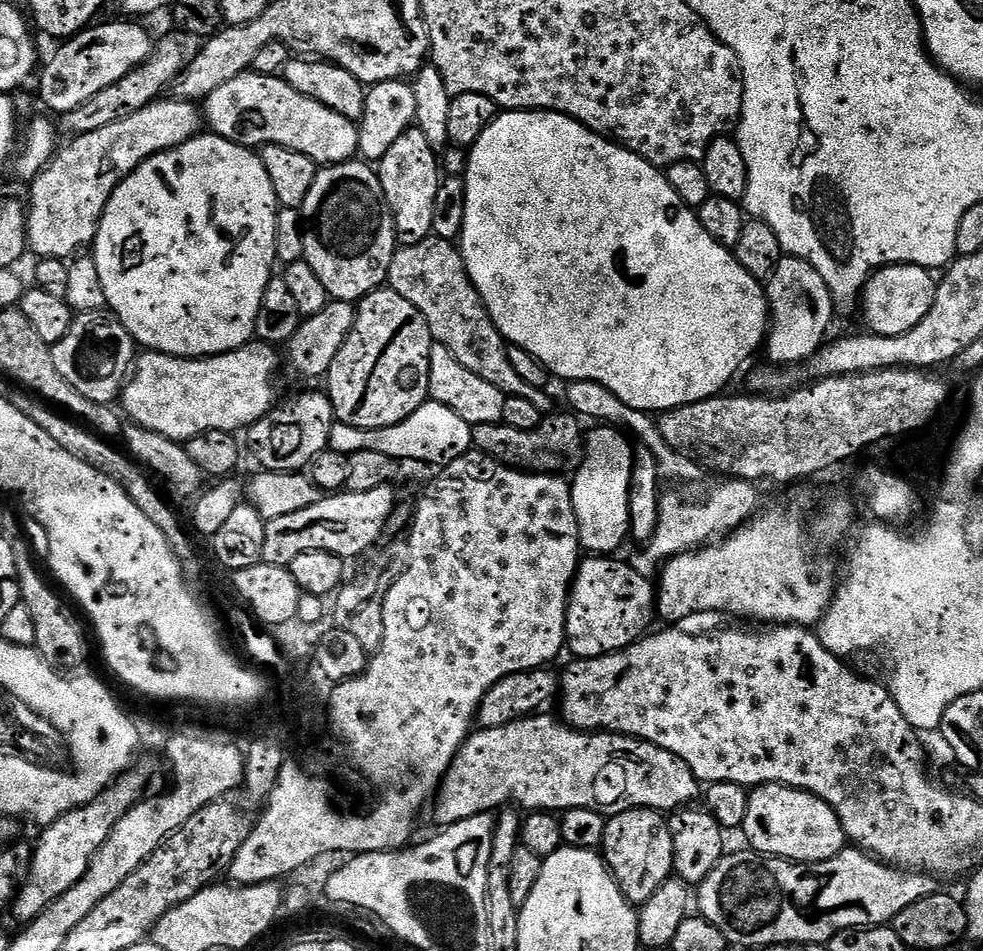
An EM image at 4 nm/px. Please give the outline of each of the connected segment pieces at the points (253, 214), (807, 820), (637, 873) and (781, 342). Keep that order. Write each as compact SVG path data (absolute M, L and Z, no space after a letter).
M201 134L193 140L187 140L180 148L171 148L169 152L160 152L150 157L112 191L112 197L110 202L106 202L106 210L96 231L96 239L90 248L92 261L98 266L98 278L102 278L105 305L122 322L122 326L126 326L137 345L149 352L161 352L181 358L203 358L238 350L249 343L250 338L255 337L258 306L262 306L262 294L274 278L272 267L277 267L278 264L274 250L277 211L270 174L266 174L266 166L262 166L259 155L251 148L244 148L215 134Z
M762 784L749 791L746 822L742 832L743 835L748 835L748 840L752 843L749 844L751 851L759 852L762 856L780 856L784 860L795 860L798 864L817 864L829 860L846 847L844 827L836 811L826 802L822 802L822 798L785 784Z
M631 808L615 813L608 820L602 845L604 863L633 906L645 904L663 884L674 876L674 842L668 820L651 808Z
M783 255L774 270L774 274L766 281L766 295L768 297L768 310L770 313L770 323L768 335L766 337L766 352L773 365L792 366L788 364L800 364L811 361L812 357L824 347L829 339L828 331L832 328L832 308L834 312L834 301L822 274L797 256Z

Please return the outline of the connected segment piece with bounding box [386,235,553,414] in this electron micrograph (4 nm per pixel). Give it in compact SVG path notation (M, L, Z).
M431 235L417 244L397 247L390 262L386 284L402 294L410 306L418 306L422 318L426 318L430 326L433 341L446 346L446 350L450 350L454 358L466 366L466 370L474 370L478 378L486 378L490 386L498 386L498 390L502 390L505 396L526 398L533 406L538 406L541 414L553 411L552 400L547 396L549 393L543 388L530 386L530 382L525 382L514 371L514 366L510 366L509 345L496 329L496 323L485 308L484 300L468 277L459 247L453 241L439 240Z

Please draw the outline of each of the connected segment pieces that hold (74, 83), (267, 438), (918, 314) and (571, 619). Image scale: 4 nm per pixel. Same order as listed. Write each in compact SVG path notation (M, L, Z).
M127 19L116 20L113 24L93 23L76 36L71 36L68 40L59 45L60 48L48 60L48 65L44 69L39 69L40 74L40 100L55 114L63 114L82 106L82 102L90 102L94 94L106 90L106 86L114 86L114 82L122 82L130 70L134 70L152 53L154 47L153 37L148 37L148 32L143 28L143 23L129 22Z
M320 390L320 392L300 392L297 396L292 396L288 401L283 404L283 402L277 403L273 407L272 411L266 413L265 416L261 418L258 422L254 422L251 428L247 429L246 436L248 436L248 444L246 440L246 448L252 451L252 456L254 459L260 463L259 467L265 472L304 472L307 469L309 462L314 458L318 458L318 454L329 451L328 439L330 438L330 430L332 425L337 423L336 411L332 409L332 403L328 397L327 391Z
M892 264L888 268L878 268L868 278L862 293L862 312L871 331L878 336L897 336L914 330L936 301L937 281L932 280L933 273L926 268L913 264Z
M592 554L592 555L589 555L587 558L581 559L580 567L576 569L576 578L575 578L575 580L572 581L572 583L570 585L570 595L568 597L568 618L567 618L566 648L567 648L567 651L569 653L571 651L573 652L571 655L573 657L575 657L575 659L577 659L577 660L589 660L590 658L598 658L599 656L609 656L609 654L611 654L611 652L620 652L620 651L622 651L623 648L630 647L632 644L636 643L637 640L641 639L641 637L643 637L645 635L645 633L647 633L649 631L648 623L651 622L652 616L653 616L653 620L654 620L654 584L653 584L653 581L652 581L652 584L651 584L651 582L648 581L647 578L644 577L643 574L640 573L638 569L631 568L630 565L623 564L622 561L616 560L616 559L620 559L620 558L613 558L611 555L597 556L595 554Z

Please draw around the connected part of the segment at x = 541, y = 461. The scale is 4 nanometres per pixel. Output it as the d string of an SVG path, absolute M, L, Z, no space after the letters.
M545 415L534 430L514 430L502 422L475 425L472 430L475 451L494 458L499 464L507 464L509 468L518 468L525 472L567 473L567 468L572 470L579 465L585 433L580 432L581 421L575 415L556 415Z

